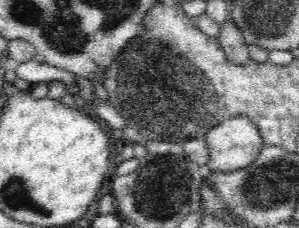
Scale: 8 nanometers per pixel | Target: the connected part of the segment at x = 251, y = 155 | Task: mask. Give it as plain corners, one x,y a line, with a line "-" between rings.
233,115
203,137
210,157
205,170
227,173
250,166
264,148
257,125
245,115

